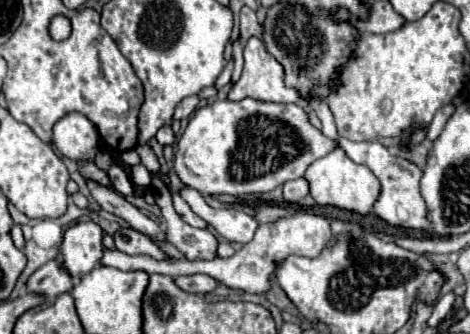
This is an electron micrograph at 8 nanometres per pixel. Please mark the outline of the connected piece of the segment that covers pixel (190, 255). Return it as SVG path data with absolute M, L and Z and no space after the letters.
M152 178L152 186L154 190L158 190L154 194L156 204L162 212L162 218L166 222L166 236L168 242L174 244L188 260L210 260L216 256L216 238L210 230L198 230L192 228L190 224L186 224L174 210L172 206L172 196L170 190L164 186L162 180Z

